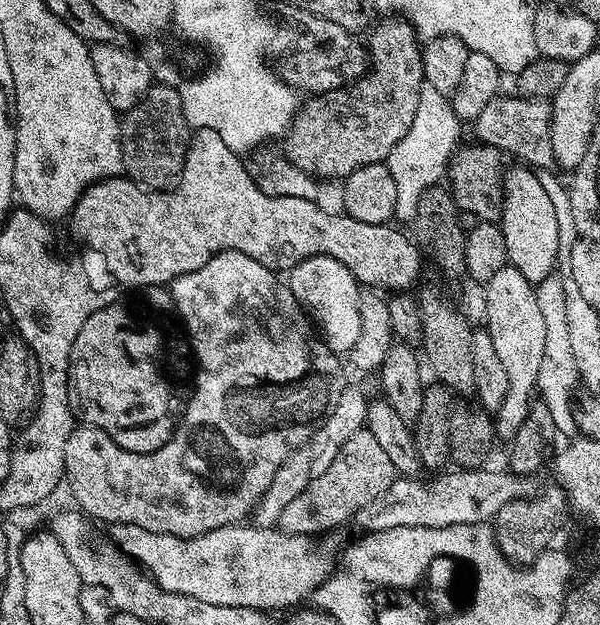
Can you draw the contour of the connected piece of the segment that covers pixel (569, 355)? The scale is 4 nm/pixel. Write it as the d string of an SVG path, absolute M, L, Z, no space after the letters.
M553 275L537 284L537 301L540 313L544 318L544 329L547 337L544 341L543 358L540 360L539 376L535 387L541 403L547 406L551 414L555 432L566 439L573 438L578 432L574 415L574 389L579 386L576 357L573 356L572 344L569 341L567 310L563 302L564 291L561 276Z

